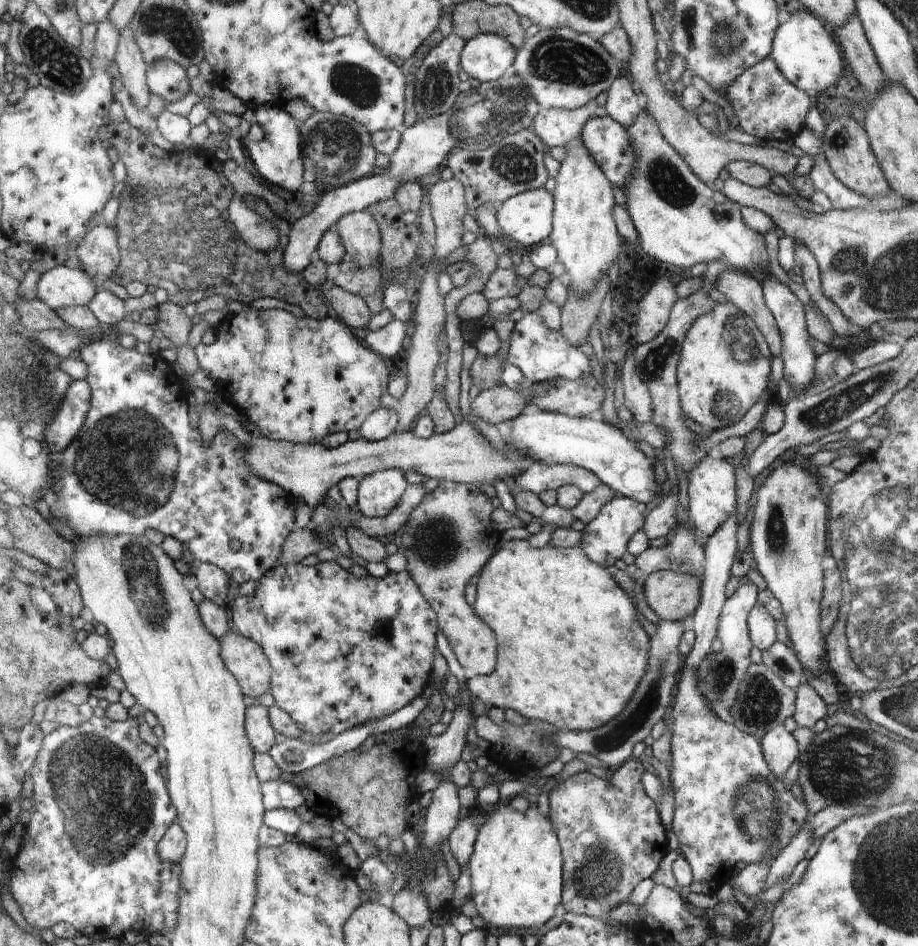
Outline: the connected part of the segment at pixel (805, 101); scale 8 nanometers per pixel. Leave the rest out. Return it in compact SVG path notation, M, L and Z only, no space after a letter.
M771 58L747 69L725 94L738 118L739 128L766 142L792 140L795 132L806 127L806 118L813 105L813 99L790 84Z

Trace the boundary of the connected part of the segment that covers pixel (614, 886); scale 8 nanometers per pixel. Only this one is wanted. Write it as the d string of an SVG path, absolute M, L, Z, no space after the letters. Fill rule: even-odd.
M642 759L624 762L613 769L611 778L602 779L588 771L570 776L549 794L550 822L554 824L560 837L562 856L564 856L564 890L562 890L562 905L568 913L590 916L602 919L608 916L616 904L626 903L630 892L638 882L658 870L658 862L668 852L666 830L660 822L654 800L646 794L642 786Z

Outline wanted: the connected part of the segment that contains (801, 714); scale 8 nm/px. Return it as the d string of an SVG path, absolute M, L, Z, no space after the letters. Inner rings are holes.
M802 684L795 689L795 714L799 727L812 729L816 722L825 719L827 705L809 684Z

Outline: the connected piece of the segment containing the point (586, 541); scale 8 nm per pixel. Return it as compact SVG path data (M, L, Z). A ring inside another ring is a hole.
M616 495L608 504L602 506L600 514L588 522L580 534L581 548L586 550L586 555L594 560L599 566L607 568L615 565L616 560L622 559L626 554L628 540L643 528L648 510L642 502L636 502L632 498Z

